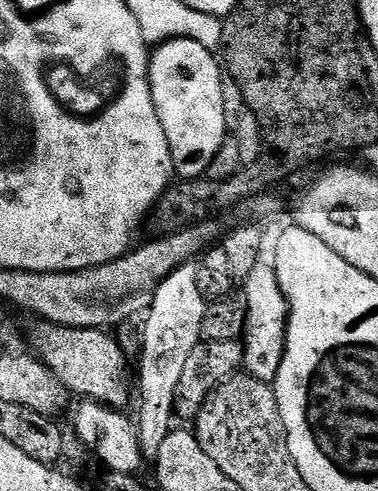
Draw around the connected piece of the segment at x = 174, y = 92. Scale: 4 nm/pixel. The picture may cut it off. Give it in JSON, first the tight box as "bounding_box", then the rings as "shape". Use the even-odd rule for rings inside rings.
{"bounding_box":[148,40,229,180],"shape":[[[166,40],[151,52],[148,59],[150,93],[172,150],[173,172],[181,180],[207,176],[208,167],[229,134],[224,108],[225,82],[217,56],[197,41]]]}

